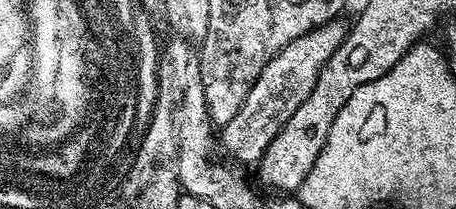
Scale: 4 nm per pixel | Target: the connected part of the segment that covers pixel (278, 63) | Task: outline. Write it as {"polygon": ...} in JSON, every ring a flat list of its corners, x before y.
{"polygon":[[342,17,332,18,330,22,321,24,315,30,310,30,308,34,302,34,300,38,295,38,289,44,285,44,285,48,277,51,269,60,269,64,265,64,261,76,257,76,253,88,249,88,249,96,245,96,245,100,237,108,233,120,229,120,221,127,224,144,241,161,251,162,251,164,258,163,259,159,263,157,265,148,269,148,273,136,277,136,277,132,281,132,285,120,289,120,289,116,293,116,293,112,297,112,297,108,301,108,305,96,309,96,309,92,313,92,313,84,317,84,317,76,321,72,325,60,329,60,329,56,333,56,335,49,345,40,349,26,346,21,344,23,343,21]]}

